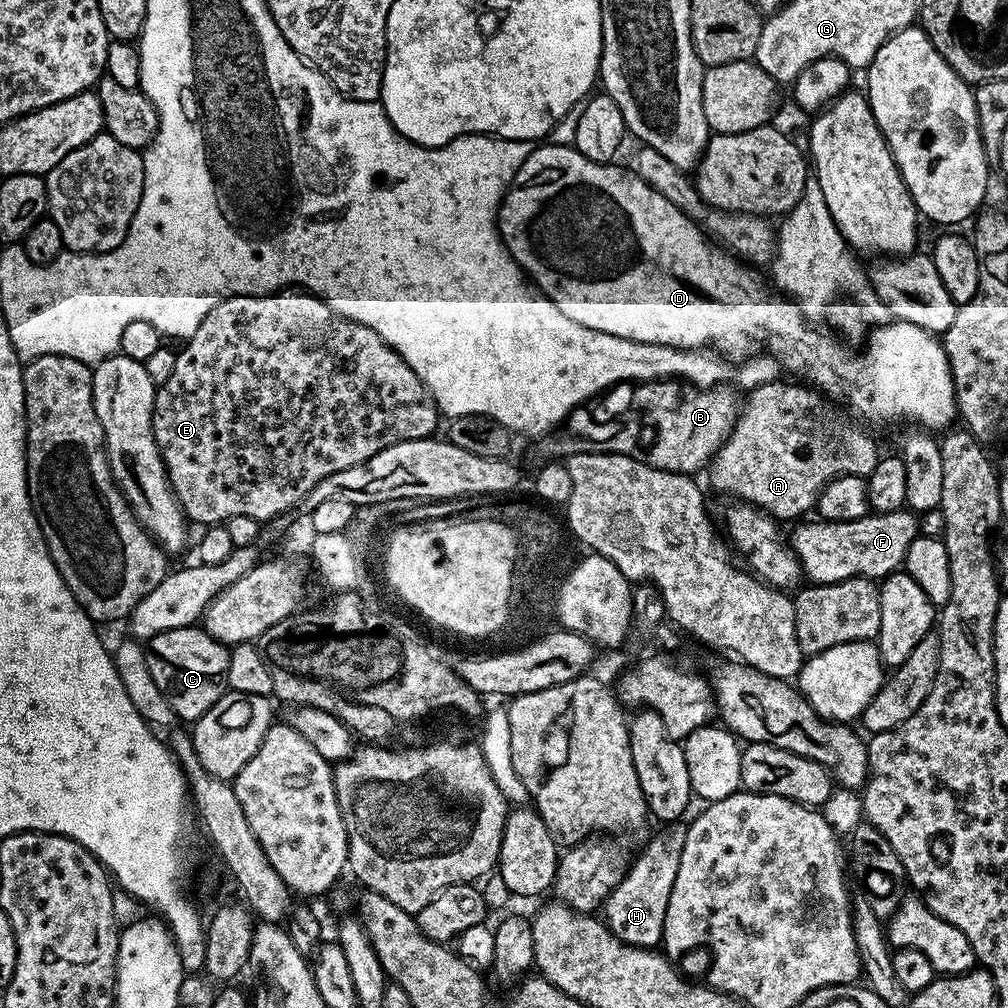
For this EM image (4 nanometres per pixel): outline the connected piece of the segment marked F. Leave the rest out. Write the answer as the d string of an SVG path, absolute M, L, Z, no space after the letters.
M911 510L872 512L857 520L821 520L797 523L790 547L800 562L801 573L812 584L833 584L846 578L866 576L879 581L903 565L906 550L918 534L918 516Z

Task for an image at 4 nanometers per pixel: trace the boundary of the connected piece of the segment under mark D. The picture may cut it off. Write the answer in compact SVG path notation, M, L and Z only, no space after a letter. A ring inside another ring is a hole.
M544 142L533 147L532 153L526 158L526 162L522 162L522 166L516 172L516 177L513 178L508 191L504 193L500 201L500 207L496 214L496 226L500 234L500 241L504 244L509 255L524 271L529 281L543 295L547 296L548 300L562 314L566 314L566 318L570 318L590 330L602 330L606 334L614 334L618 338L626 338L634 342L646 342L647 344L661 344L662 346L685 350L704 350L709 347L707 344L713 344L720 352L742 352L751 344L765 344L768 347L765 348L767 355L771 356L780 365L781 369L788 371L789 368L792 372L801 372L805 376L803 379L810 382L811 387L819 390L833 401L843 402L857 417L865 416L868 420L900 420L905 416L906 419L913 420L916 423L913 425L924 430L934 430L932 428L944 430L951 425L948 423L952 419L954 421L957 419L956 392L953 390L951 372L948 369L941 341L935 335L923 332L921 328L910 322L892 320L891 323L873 327L863 341L862 348L864 348L864 352L856 352L851 356L850 353L839 348L830 337L823 336L816 329L816 326L809 323L797 303L780 294L771 296L760 285L760 276L756 273L759 271L755 267L749 266L745 261L733 256L731 252L725 252L723 248L709 240L704 235L704 229L692 217L684 213L681 208L674 206L674 202L667 200L658 189L642 182L631 171L625 170L623 172L622 169L615 168L617 166L615 163L599 164L590 158L586 158L575 146L559 142L548 143ZM627 236L629 242L636 247L636 260L630 261L629 264L627 260Z

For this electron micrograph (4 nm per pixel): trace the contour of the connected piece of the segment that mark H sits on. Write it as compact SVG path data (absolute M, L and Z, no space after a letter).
M672 822L661 828L664 829L643 845L645 848L641 850L640 857L631 861L628 871L602 905L604 923L622 944L648 946L653 943L652 939L656 939L656 942L664 939L666 906L670 902L670 890L674 890L686 828L680 822Z

